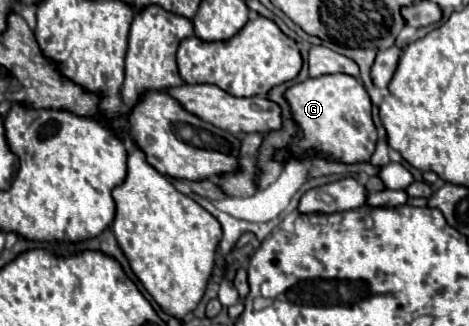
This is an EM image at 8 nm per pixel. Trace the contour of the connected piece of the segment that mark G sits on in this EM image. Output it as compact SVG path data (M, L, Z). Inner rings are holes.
M328 74L328 76L308 78L304 82L290 86L284 92L284 100L290 106L292 120L300 128L300 136L296 136L286 148L274 152L276 162L286 164L292 158L302 158L306 154L312 154L332 162L360 164L368 162L370 156L374 154L378 134L370 112L372 102L360 80L348 74Z

